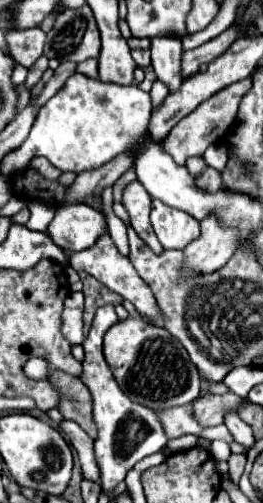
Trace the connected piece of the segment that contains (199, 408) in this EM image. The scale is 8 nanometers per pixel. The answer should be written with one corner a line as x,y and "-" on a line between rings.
225,393
225,395
201,395
191,403
195,419
203,427
213,427
223,423
223,409
237,409
239,407
239,395

